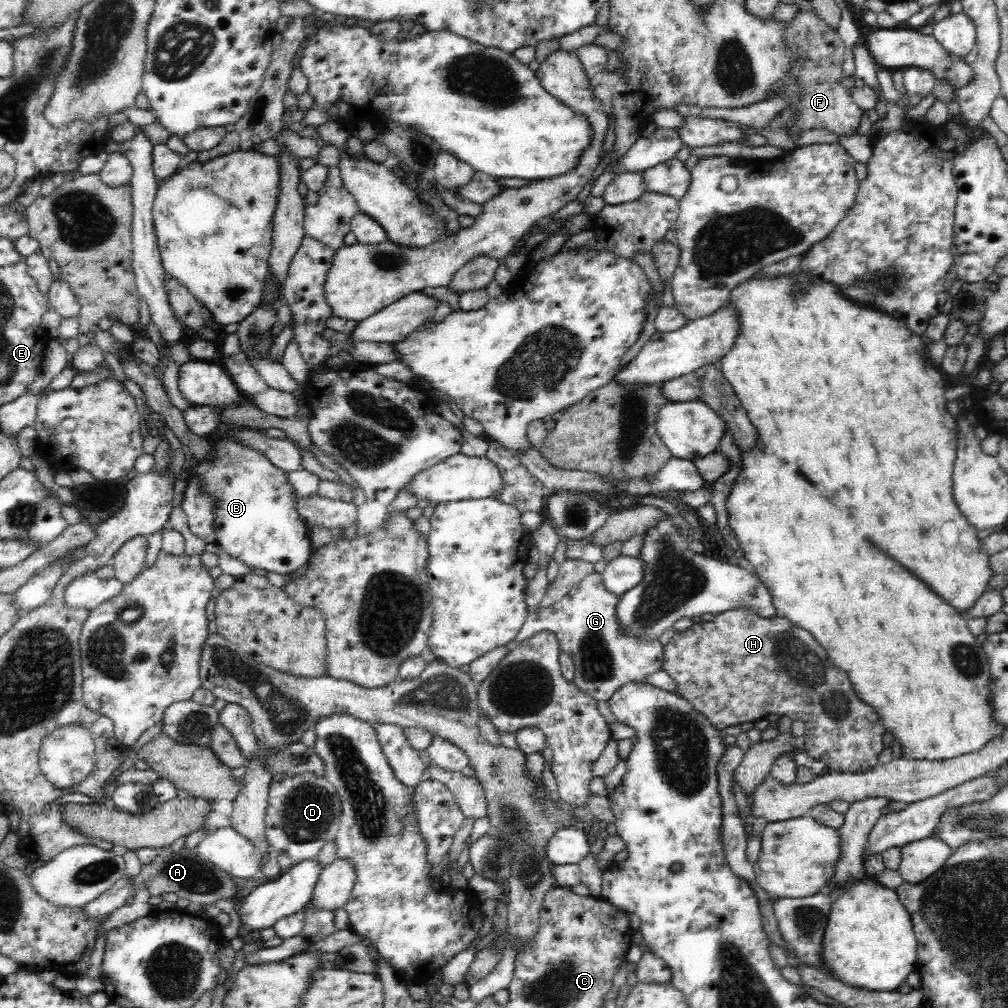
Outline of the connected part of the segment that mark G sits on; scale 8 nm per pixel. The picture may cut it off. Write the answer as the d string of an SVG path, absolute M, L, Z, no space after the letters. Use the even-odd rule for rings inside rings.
M601 574L585 576L566 596L545 609L531 611L526 617L516 638L507 644L509 650L516 647L532 634L542 630L553 632L561 651L572 656L575 665L573 682L596 702L609 702L621 686L628 683L644 683L646 677L661 670L663 648L658 639L646 642L644 639L624 635L616 621L618 596L604 591Z

